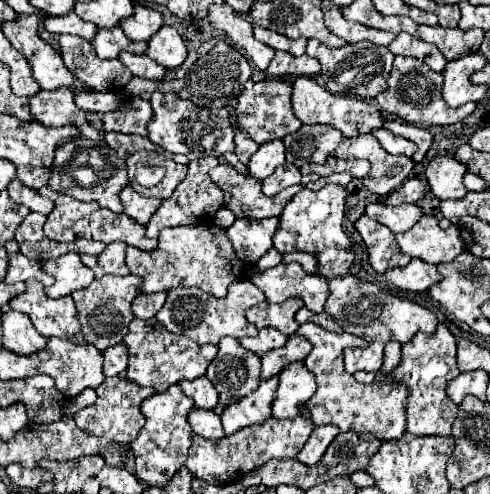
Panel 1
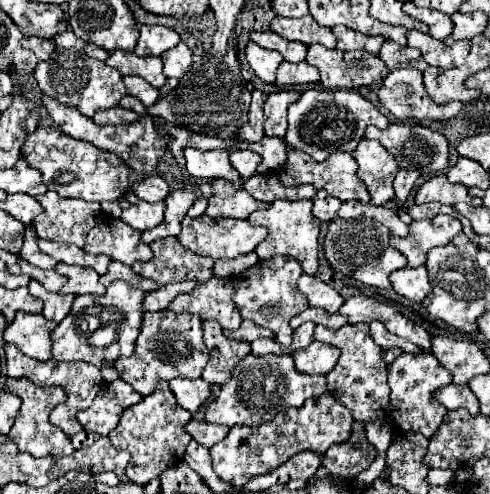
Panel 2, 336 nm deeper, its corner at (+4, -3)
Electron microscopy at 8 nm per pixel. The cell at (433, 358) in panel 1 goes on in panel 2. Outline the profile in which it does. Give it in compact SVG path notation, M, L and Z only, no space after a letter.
M402 352L388 366L388 386L390 386L390 416L392 422L404 432L420 432L426 438L434 436L440 428L442 418L446 416L446 408L434 400L434 390L452 382L450 372L438 362L432 352Z

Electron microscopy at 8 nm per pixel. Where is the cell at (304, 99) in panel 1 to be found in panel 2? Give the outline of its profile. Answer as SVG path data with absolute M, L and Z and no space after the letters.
M310 88L300 94L300 98L288 108L288 132L286 142L310 154L314 160L322 162L326 156L334 152L352 152L356 144L364 138L366 126L386 128L390 122L376 106L372 106L366 98L362 98L354 90L316 90Z

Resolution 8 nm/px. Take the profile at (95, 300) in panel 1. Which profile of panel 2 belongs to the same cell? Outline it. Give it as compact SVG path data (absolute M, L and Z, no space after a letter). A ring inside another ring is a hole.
M114 282L108 286L102 296L76 296L70 314L54 328L52 332L52 356L54 360L72 362L84 360L98 368L112 366L120 356L130 356L134 352L134 344L140 332L142 322L142 300L146 292L138 292L138 288L130 288L126 282ZM100 330L100 336L108 332L108 338L100 340L100 346L94 346L92 336Z

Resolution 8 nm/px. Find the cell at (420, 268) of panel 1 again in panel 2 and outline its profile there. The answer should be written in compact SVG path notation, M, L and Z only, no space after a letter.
M406 266L402 270L396 270L390 274L390 282L392 282L392 288L400 296L414 300L414 302L424 300L432 292L432 286L430 286L430 280L428 280L424 266L418 266L418 268Z

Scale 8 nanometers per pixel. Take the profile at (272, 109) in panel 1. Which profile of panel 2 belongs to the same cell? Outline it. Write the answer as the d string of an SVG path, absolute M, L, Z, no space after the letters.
M280 90L272 92L264 102L264 132L266 136L284 136L288 128L288 106L298 100L300 94L296 90Z

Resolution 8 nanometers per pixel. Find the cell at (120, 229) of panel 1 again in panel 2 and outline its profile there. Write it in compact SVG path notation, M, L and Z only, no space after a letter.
M108 218L94 226L86 236L84 252L106 254L112 260L120 260L132 266L138 260L150 260L152 252L140 242L140 234L122 220Z

